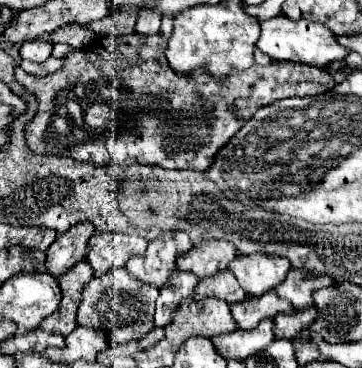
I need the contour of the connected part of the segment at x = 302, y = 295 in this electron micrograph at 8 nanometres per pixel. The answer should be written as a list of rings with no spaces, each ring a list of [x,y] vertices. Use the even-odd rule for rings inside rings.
[[[292,268],[288,272],[288,278],[278,284],[278,288],[275,288],[278,292],[278,296],[284,300],[290,300],[294,304],[296,310],[306,310],[310,306],[314,306],[314,290],[320,290],[320,288],[326,288],[326,286],[332,286],[332,278],[328,276],[304,276],[300,270]]]

